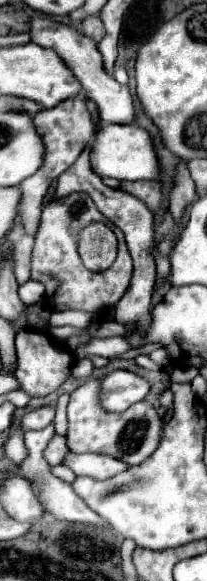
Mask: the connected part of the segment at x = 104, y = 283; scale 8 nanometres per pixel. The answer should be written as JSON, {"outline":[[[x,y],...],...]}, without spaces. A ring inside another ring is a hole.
{"outline":[[[84,192],[68,194],[60,200],[54,200],[52,204],[46,204],[42,210],[40,226],[36,232],[36,242],[32,250],[32,280],[38,280],[46,286],[46,300],[54,310],[84,310],[84,312],[98,312],[104,306],[118,304],[118,300],[124,296],[126,288],[132,280],[132,258],[126,248],[126,240],[120,228],[116,228],[106,216],[98,212],[92,198]],[[88,222],[104,222],[112,228],[112,232],[118,238],[118,258],[116,262],[104,270],[104,272],[90,272],[76,250],[76,238],[78,232]]]}

